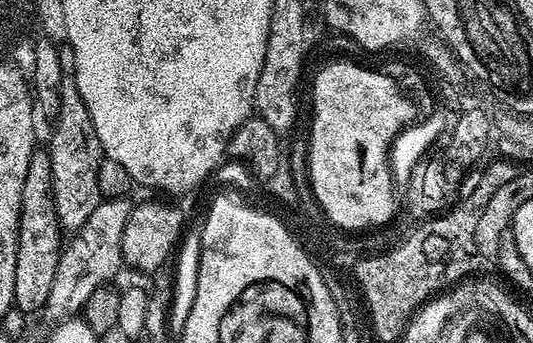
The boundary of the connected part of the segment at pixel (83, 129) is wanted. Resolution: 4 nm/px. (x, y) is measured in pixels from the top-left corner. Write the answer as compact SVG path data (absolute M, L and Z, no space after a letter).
M71 49L59 50L62 70L62 87L60 88L60 110L54 119L56 130L46 145L50 155L50 171L52 172L52 190L54 191L54 207L65 222L80 223L101 203L98 191L98 167L102 160L102 150L98 131L94 131L94 123L90 119L90 111L86 111L86 103L82 103L82 95L76 86L76 75L71 68L74 55Z

